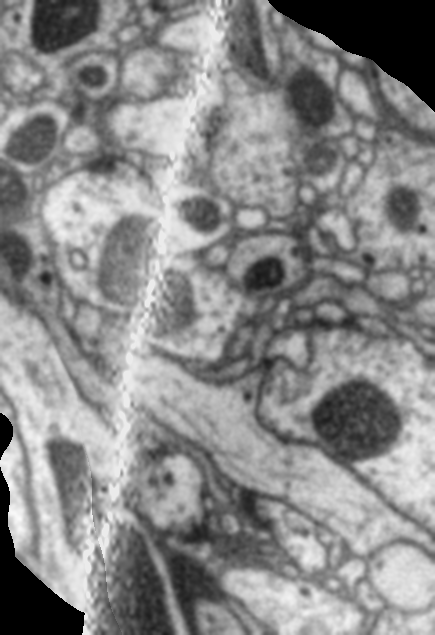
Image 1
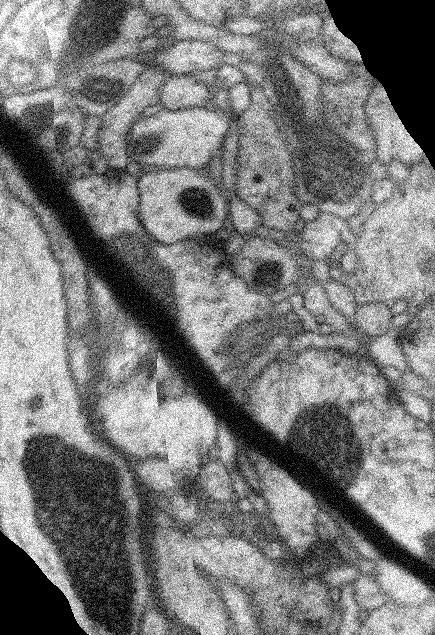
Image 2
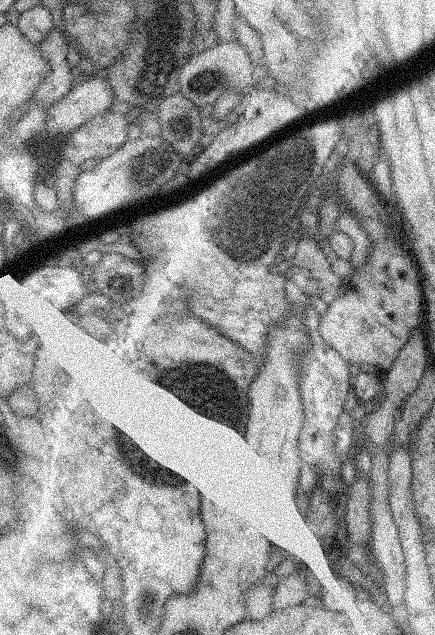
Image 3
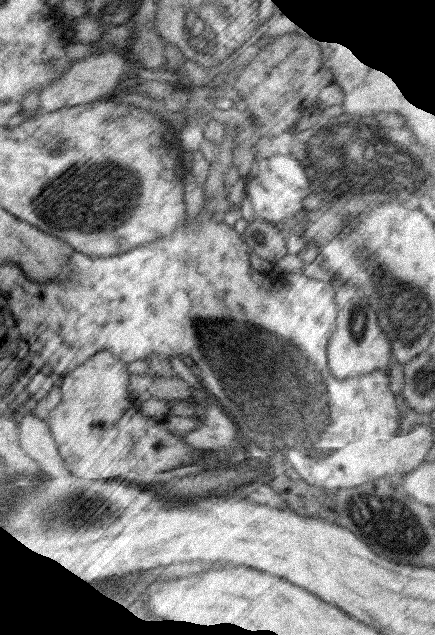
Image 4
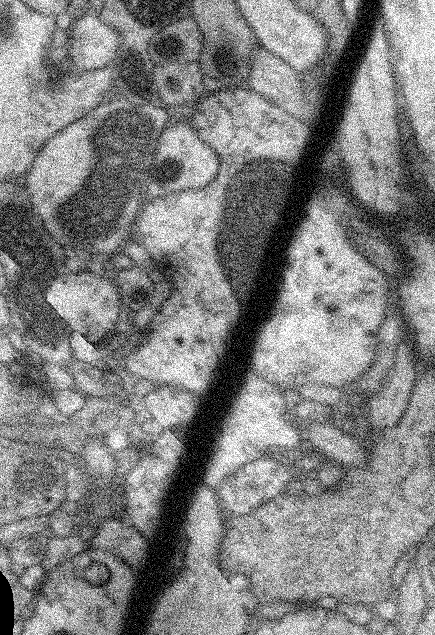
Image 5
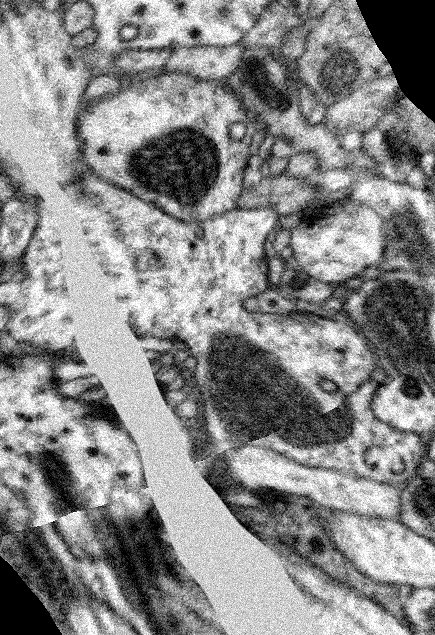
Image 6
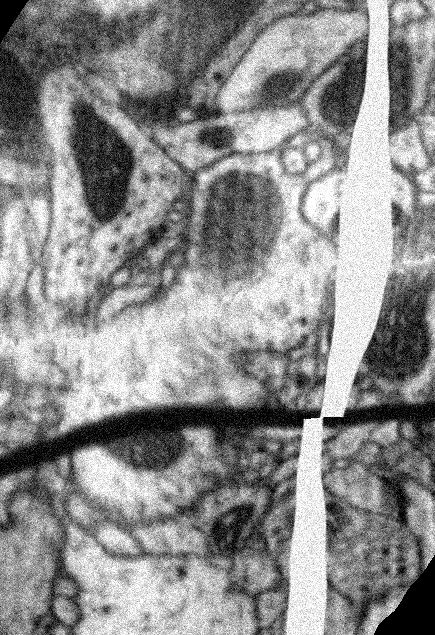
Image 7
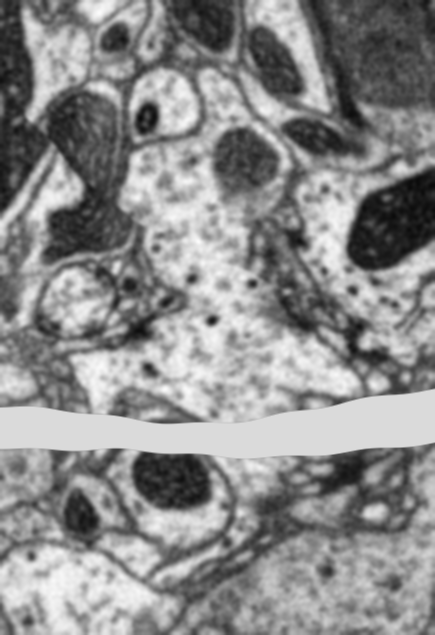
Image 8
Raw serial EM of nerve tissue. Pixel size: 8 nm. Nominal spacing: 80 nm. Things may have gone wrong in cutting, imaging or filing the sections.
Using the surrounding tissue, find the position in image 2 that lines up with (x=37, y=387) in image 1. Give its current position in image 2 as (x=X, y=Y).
(x=33, y=385)

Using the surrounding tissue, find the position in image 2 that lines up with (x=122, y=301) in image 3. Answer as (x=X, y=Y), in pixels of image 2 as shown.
(x=282, y=283)

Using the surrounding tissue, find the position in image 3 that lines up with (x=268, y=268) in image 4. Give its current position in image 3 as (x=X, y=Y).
(x=138, y=260)

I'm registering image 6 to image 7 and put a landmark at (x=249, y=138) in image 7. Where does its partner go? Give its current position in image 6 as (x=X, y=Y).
(x=334, y=477)

